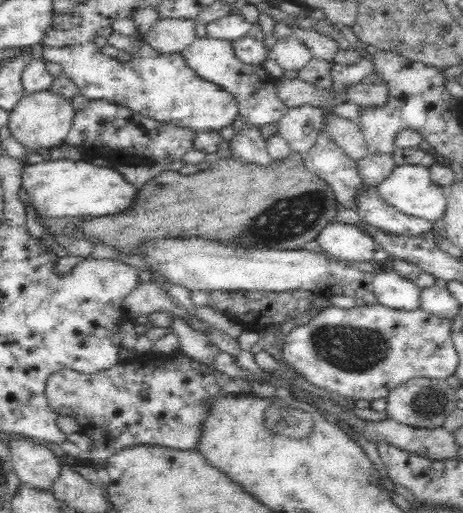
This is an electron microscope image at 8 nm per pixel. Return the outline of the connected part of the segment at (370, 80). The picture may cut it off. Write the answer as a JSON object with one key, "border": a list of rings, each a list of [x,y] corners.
{"border":[[[374,69],[359,83],[346,89],[345,101],[362,109],[377,109],[389,103],[389,86]]]}

